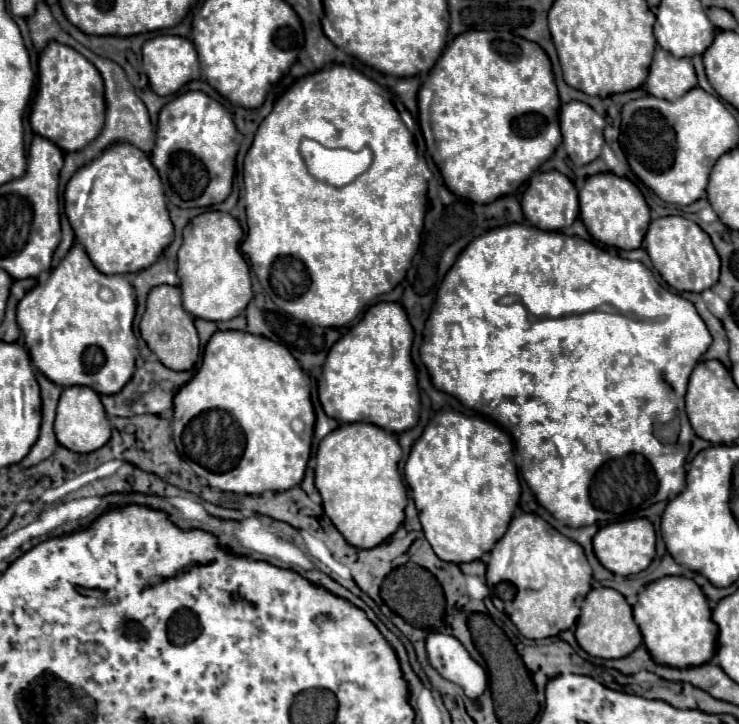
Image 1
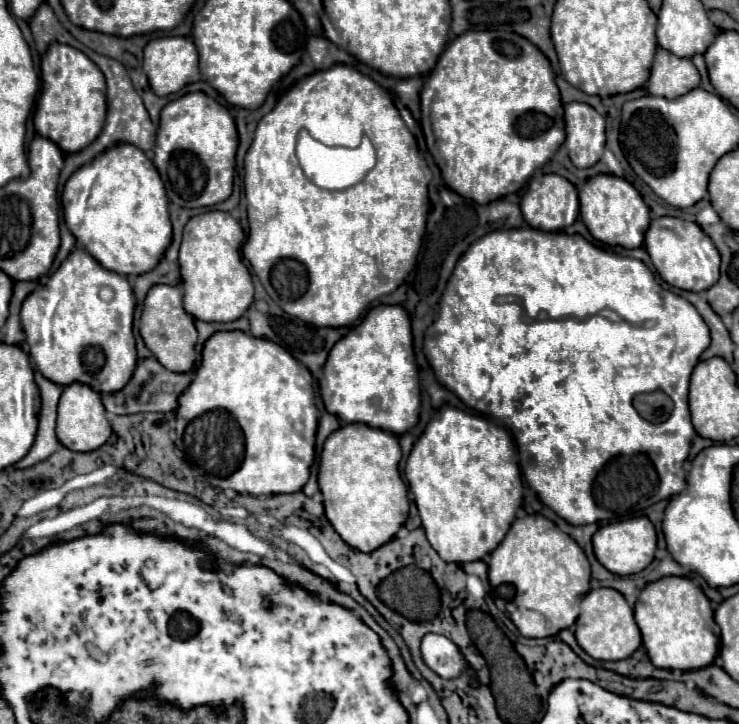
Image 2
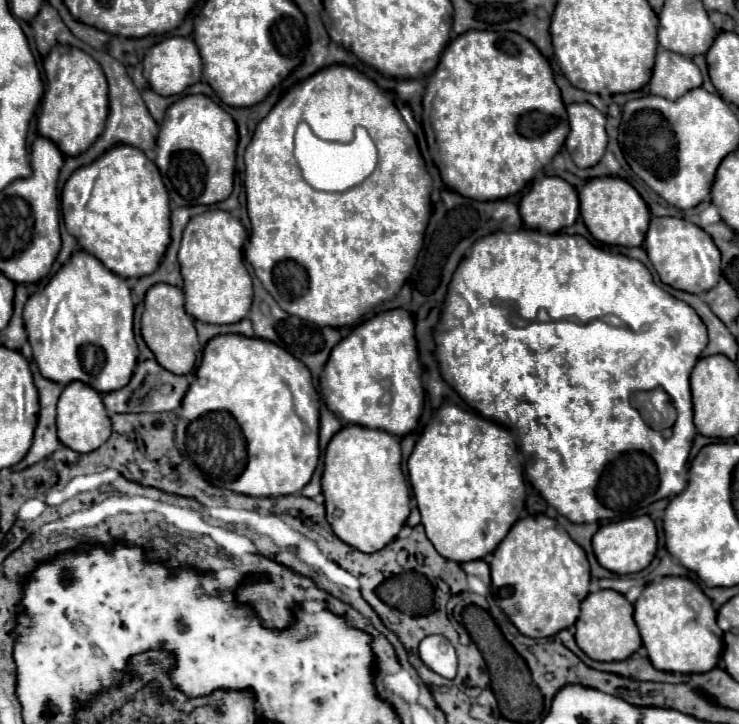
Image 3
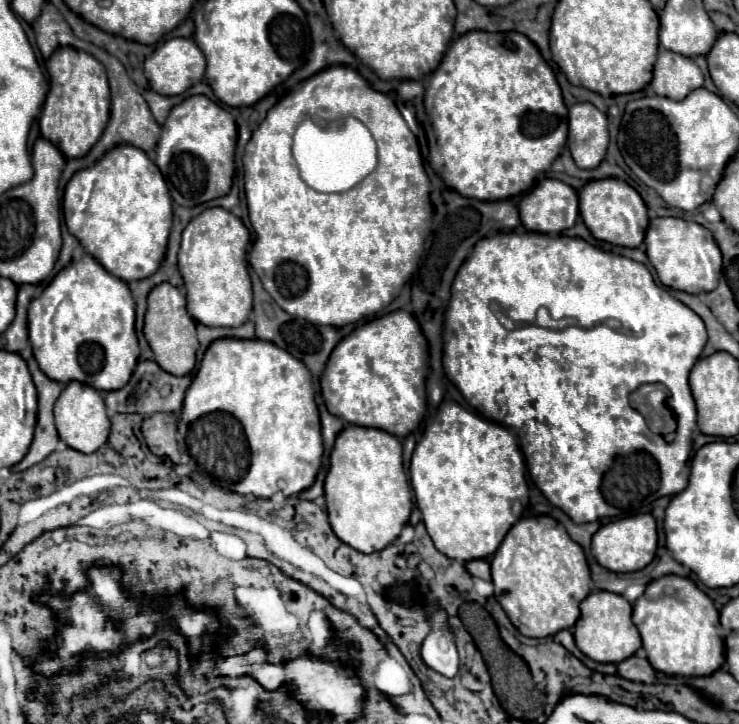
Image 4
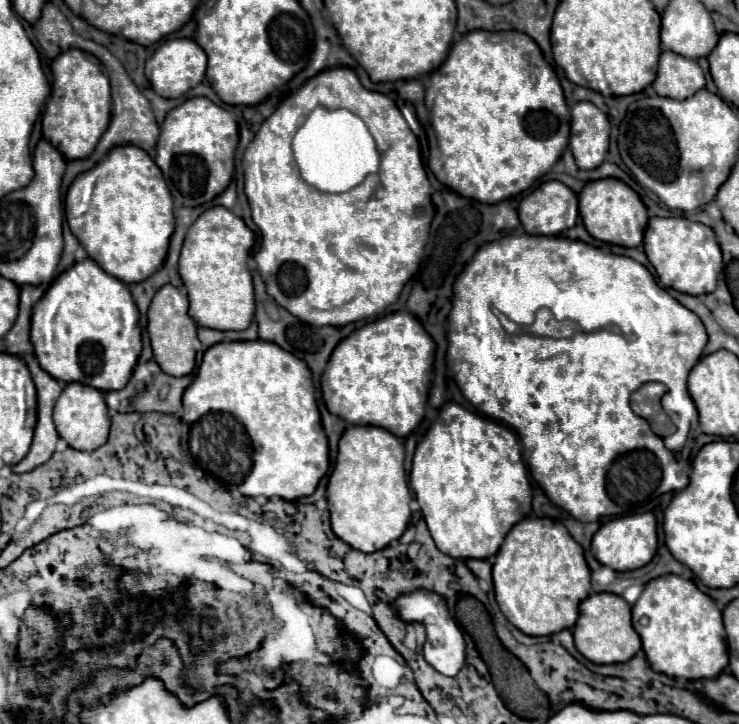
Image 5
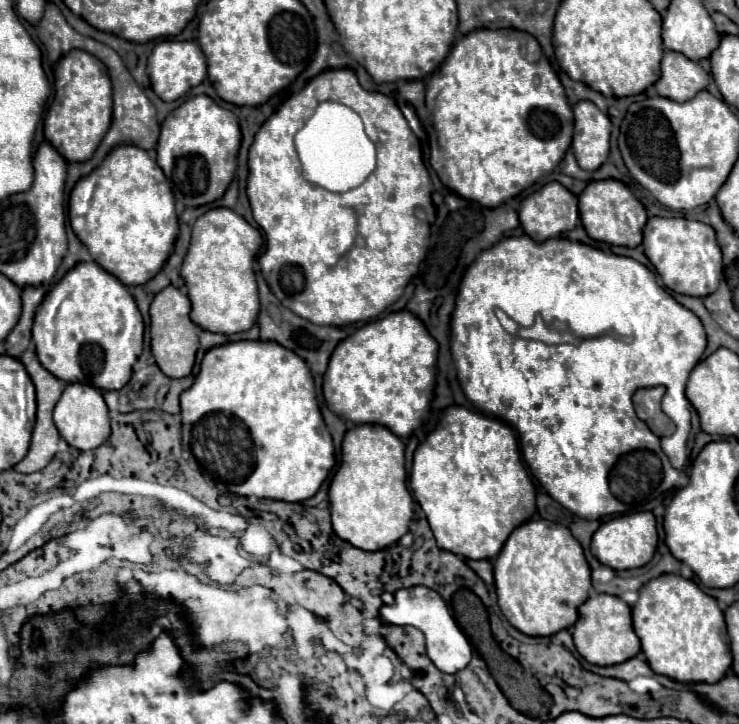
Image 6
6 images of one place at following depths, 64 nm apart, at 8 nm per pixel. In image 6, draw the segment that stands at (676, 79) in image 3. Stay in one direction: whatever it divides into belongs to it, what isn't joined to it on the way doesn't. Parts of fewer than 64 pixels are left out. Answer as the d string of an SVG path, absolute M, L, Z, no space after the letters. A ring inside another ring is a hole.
M666 52L662 58L662 76L656 82L660 96L686 102L708 86L708 74L698 64L680 52Z

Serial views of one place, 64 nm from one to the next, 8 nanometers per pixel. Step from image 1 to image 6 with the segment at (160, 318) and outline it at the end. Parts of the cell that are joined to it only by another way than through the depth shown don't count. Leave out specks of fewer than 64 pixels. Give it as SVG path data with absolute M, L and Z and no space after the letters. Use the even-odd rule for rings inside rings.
M168 286L158 292L150 304L150 336L152 336L152 354L156 358L158 368L170 378L184 378L192 372L196 352L200 348L198 342L198 326L190 320L190 300L178 288Z

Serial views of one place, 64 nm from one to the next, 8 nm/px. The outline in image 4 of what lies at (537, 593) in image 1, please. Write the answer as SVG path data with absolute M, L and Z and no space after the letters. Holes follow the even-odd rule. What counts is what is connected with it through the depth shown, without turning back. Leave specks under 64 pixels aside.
M550 516L520 518L508 530L490 566L496 600L510 622L530 638L544 638L572 628L580 616L580 602L590 594L590 570L584 550Z

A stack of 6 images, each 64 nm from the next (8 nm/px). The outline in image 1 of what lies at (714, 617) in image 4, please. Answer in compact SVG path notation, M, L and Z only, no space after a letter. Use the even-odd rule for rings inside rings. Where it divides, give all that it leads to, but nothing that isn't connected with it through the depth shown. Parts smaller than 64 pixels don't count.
M664 576L656 582L650 582L640 594L638 602L634 604L634 620L640 626L640 632L644 636L644 644L656 660L656 664L672 666L672 668L692 668L692 664L704 664L704 660L712 660L716 652L716 636L718 628L712 622L712 612L708 606L708 600L700 586L684 576Z

